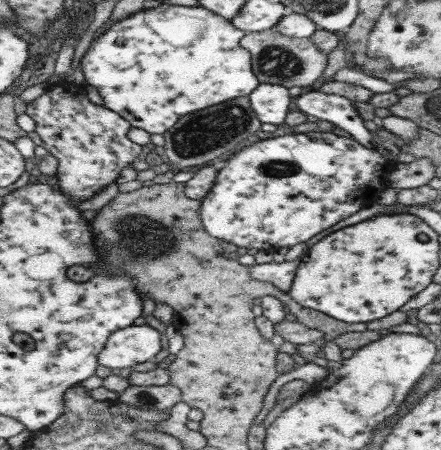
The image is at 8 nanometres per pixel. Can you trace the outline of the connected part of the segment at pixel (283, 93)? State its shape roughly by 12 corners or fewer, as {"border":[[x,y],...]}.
{"border":[[260,83],[249,97],[262,122],[286,122],[287,86]]}

